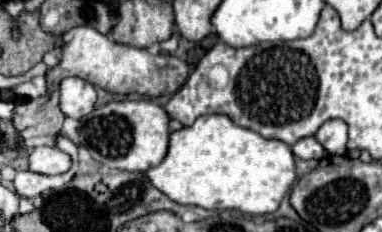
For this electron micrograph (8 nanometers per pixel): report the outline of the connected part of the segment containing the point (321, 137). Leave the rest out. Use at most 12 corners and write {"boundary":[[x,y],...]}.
{"boundary":[[327,120],[315,138],[329,154],[347,152],[347,124]]}

